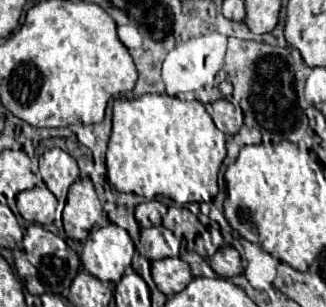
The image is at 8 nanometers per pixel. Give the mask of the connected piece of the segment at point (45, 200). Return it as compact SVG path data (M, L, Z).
M46 186L24 190L24 194L18 194L16 204L18 204L20 216L28 222L38 222L38 224L54 222L56 198L52 198L52 192Z

